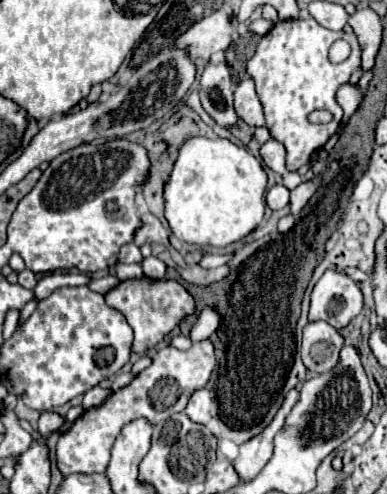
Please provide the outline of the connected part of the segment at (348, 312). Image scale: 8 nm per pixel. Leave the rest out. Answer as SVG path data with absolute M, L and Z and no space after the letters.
M328 269L312 289L310 321L328 321L332 327L346 327L364 307L364 297L354 279L342 271Z

